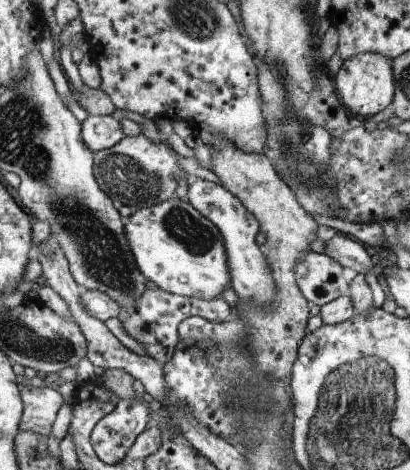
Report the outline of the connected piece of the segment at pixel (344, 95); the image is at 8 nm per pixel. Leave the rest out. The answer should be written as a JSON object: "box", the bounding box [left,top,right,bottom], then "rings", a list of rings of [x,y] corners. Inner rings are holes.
{"box":[333,53,394,118],"rings":[[[360,53],[343,61],[333,77],[335,91],[339,93],[342,105],[345,105],[355,117],[370,118],[383,111],[394,98],[394,77],[391,73],[391,60],[377,53]]]}

